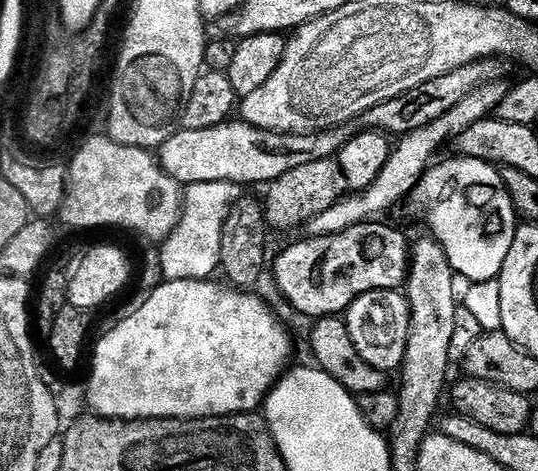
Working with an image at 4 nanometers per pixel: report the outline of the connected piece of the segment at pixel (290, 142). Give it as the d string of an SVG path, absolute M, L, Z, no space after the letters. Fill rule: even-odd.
M491 58L489 60L478 60L476 63L469 63L468 66L458 67L440 78L430 79L394 99L388 99L384 103L374 104L370 108L363 109L357 113L356 118L346 122L336 128L324 130L318 134L302 134L296 136L294 132L276 133L269 132L263 128L255 128L253 125L243 120L229 120L220 126L208 127L205 130L177 129L173 135L168 137L161 147L157 149L156 159L159 166L167 175L172 177L179 185L185 186L196 182L224 181L236 186L241 184L262 184L267 185L274 181L281 174L286 174L289 169L295 169L307 162L327 160L335 157L339 149L343 148L352 137L358 136L366 131L380 131L390 136L403 136L415 132L416 129L423 128L433 121L438 121L446 116L448 110L478 88L480 85L489 84L493 80L499 79L505 72L501 61Z

